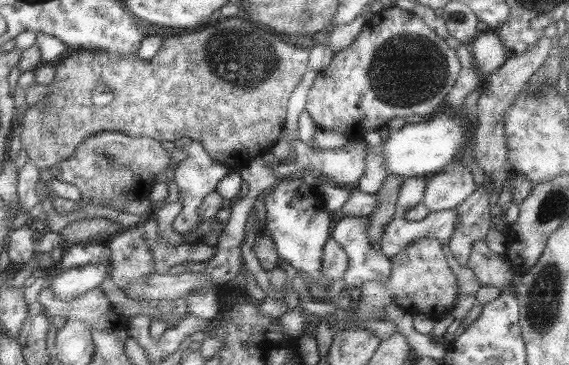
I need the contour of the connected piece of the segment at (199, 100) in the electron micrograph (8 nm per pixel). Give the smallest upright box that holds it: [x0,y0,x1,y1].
[18,18,310,171]

